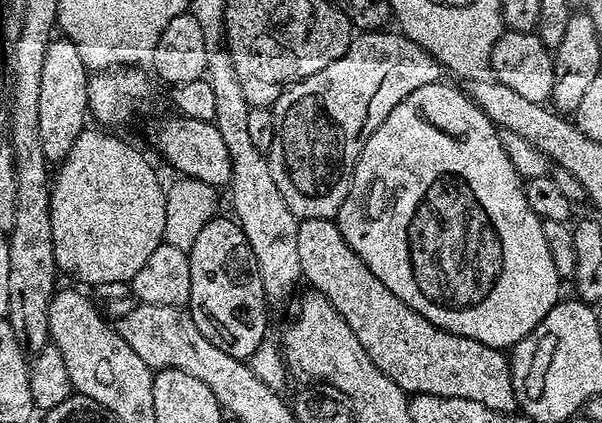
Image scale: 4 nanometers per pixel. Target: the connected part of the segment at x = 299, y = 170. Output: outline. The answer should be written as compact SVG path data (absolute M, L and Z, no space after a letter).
M396 31L388 32L357 32L342 59L334 59L330 67L322 67L322 71L291 85L271 106L274 143L266 156L274 183L278 183L282 199L286 199L286 207L290 207L298 219L335 218L352 186L352 173L356 169L358 155L362 155L362 147L366 147L366 139L378 131L386 115L390 115L390 111L394 111L394 107L398 107L410 91L418 91L418 87L441 80L442 66L436 58L409 37Z

